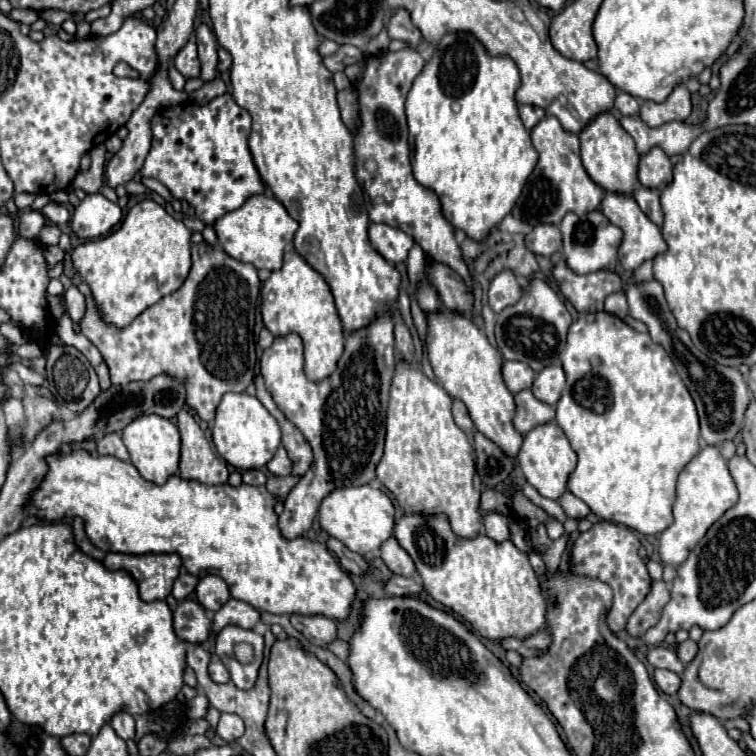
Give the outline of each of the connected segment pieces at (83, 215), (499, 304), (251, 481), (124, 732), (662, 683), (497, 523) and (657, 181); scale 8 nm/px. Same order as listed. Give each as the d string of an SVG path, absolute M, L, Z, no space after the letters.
M87 193L85 199L75 207L71 227L77 237L91 239L111 231L121 221L121 209L101 193Z
M511 269L497 273L489 287L489 307L495 313L501 313L505 307L515 305L523 295L523 287Z
M259 469L253 471L243 471L243 481L247 485L265 485L265 473Z
M115 713L115 717L111 717L109 725L115 729L115 733L121 739L135 739L135 719L129 713Z
M655 669L653 681L655 681L657 689L661 689L661 691L667 693L667 695L677 693L677 689L679 689L679 685L681 685L679 675L673 673L673 671L669 671L669 669Z
M489 513L483 521L485 525L485 533L495 539L495 541L505 541L511 539L509 535L509 517L507 515L499 515L499 513Z
M653 147L641 157L639 163L639 183L649 189L663 191L673 181L673 165L663 149Z

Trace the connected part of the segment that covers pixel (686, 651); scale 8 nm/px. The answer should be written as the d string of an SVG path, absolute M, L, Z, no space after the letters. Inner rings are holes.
M687 639L687 641L679 643L677 655L679 655L679 659L681 659L683 663L689 663L689 661L697 655L697 643L695 643L693 639Z

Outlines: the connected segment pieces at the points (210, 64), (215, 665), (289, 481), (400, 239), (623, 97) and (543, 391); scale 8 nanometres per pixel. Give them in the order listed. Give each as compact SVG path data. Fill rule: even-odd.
M199 25L195 31L197 37L197 49L199 49L199 59L201 59L201 79L203 81L211 81L215 79L217 71L217 43L215 43L215 35L207 25Z
M213 659L211 665L209 665L209 675L215 683L227 683L231 677L229 677L229 671L227 667L219 661L219 659Z
M269 475L265 487L267 487L267 491L269 491L271 495L283 499L283 497L291 491L291 487L293 487L295 483L297 483L297 477L293 477L293 475L289 475L289 477L275 477L275 475Z
M371 223L369 225L369 241L389 263L403 263L407 261L407 253L413 247L413 239L397 227L385 223Z
M619 93L617 99L615 99L615 109L621 113L621 115L637 115L639 113L639 101L629 95L629 93Z
M551 365L541 373L537 373L537 379L531 387L533 395L547 405L557 405L563 389L565 389L565 373L559 365Z

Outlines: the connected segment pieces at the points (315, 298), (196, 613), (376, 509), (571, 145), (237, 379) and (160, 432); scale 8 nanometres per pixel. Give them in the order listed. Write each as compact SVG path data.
M287 251L283 267L279 271L273 271L271 277L263 283L261 313L265 327L275 337L287 333L301 335L305 345L305 373L311 381L321 381L335 371L337 361L343 355L343 325L327 281L297 251Z
M185 599L177 605L173 613L173 625L177 637L191 645L201 645L211 635L211 617L193 599Z
M373 485L335 489L323 499L319 507L321 529L359 555L369 555L379 551L379 547L393 533L393 517L395 517L393 501L387 497L387 493L383 493Z
M545 117L535 129L531 131L533 147L539 153L539 161L529 175L511 215L515 219L521 219L529 225L541 225L551 223L559 225L561 219L571 213L589 213L599 207L599 197L603 197L603 189L591 181L587 171L581 165L579 157L579 137L563 131L559 121L555 117Z
M205 243L193 245L193 265L185 283L175 293L147 307L139 317L133 319L131 325L123 329L117 329L115 325L103 319L95 299L91 297L89 285L81 281L77 289L85 295L87 301L87 313L81 321L81 333L101 351L103 361L111 371L111 381L115 385L127 385L131 381L149 381L161 373L179 377L187 383L187 405L191 405L203 421L211 423L221 397L229 391L241 393L253 381L257 361L253 341L253 321L255 321L259 285L261 281L251 263L237 261L219 247L213 249Z
M147 415L147 417L137 417L133 423L129 423L123 429L123 443L129 449L131 463L137 467L137 471L143 475L143 479L163 485L171 475L179 471L179 431L177 427L159 415Z

